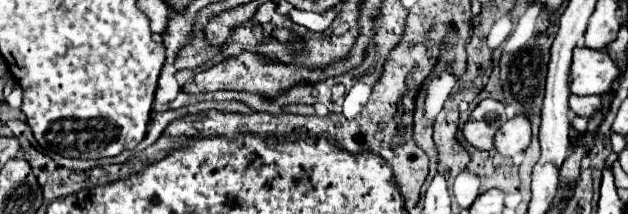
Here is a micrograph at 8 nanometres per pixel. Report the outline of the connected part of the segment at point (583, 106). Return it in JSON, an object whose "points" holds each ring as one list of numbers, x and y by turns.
{"points":[[577,95,569,97,571,111,579,117,585,117,585,119,591,119,601,109,601,105,603,105,601,97,577,97]]}

